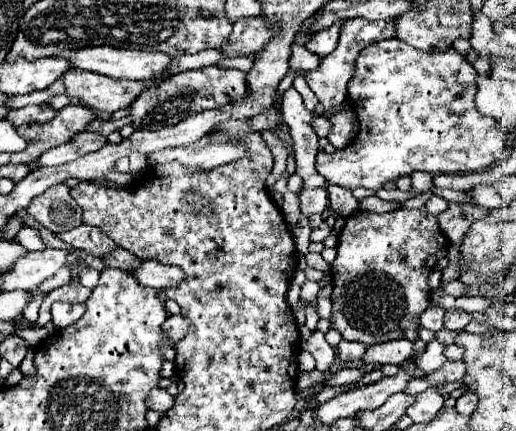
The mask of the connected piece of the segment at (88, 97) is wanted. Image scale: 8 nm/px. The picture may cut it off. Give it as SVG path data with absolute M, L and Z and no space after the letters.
M71 68L61 80L65 84L65 94L73 102L83 102L87 108L97 112L117 112L127 108L147 86L155 86L163 78L151 82L133 82Z

